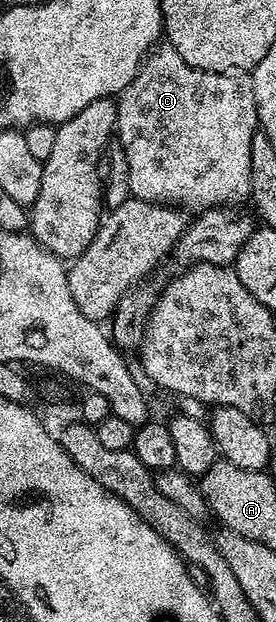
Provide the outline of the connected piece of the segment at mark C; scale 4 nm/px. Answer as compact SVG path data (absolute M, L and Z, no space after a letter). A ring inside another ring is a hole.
M161 44L141 64L141 71L116 99L117 129L129 169L129 192L144 202L160 202L186 212L233 208L249 198L251 140L258 133L252 81L244 73L212 74L191 68L179 52Z

